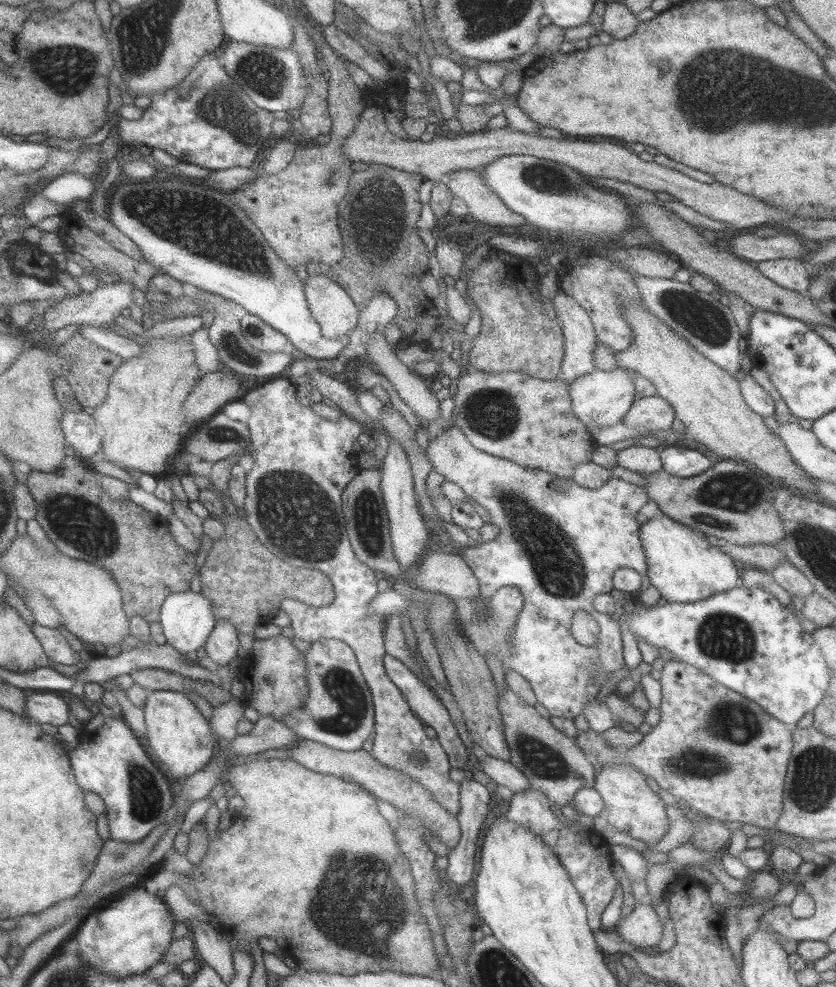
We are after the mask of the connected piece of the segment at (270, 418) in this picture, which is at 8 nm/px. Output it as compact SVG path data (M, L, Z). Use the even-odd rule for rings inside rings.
M278 376L274 377L262 384L258 387L258 399L255 402L250 403L248 406L251 408L252 415L248 420L248 427L250 429L250 438L251 438L251 449L248 450L248 453L251 454L253 460L252 469L249 471L246 477L246 486L247 492L250 497L250 500L254 502L254 508L256 508L256 528L254 528L254 532L258 532L259 541L274 555L277 556L280 560L291 564L294 567L298 568L310 568L322 571L326 576L328 576L329 580L332 581L333 589L335 592L334 600L330 603L328 607L316 609L315 607L309 606L305 602L299 601L298 599L293 598L284 598L281 602L281 609L286 612L288 618L290 618L290 625L294 629L295 638L308 642L310 644L322 641L323 639L335 639L341 642L344 642L354 653L356 659L358 661L360 671L370 688L371 695L373 696L373 704L375 705L375 732L376 736L374 736L374 746L371 751L371 757L373 757L376 761L380 761L383 765L386 765L388 768L400 771L409 777L414 778L415 781L418 781L420 785L425 786L426 789L432 793L433 799L445 809L449 810L449 813L452 813L456 818L457 814L460 810L460 785L454 780L450 779L450 761L448 761L448 755L446 755L446 751L444 748L438 743L438 740L432 740L425 733L425 723L422 722L421 718L416 716L413 710L410 708L406 697L402 695L402 692L390 681L388 675L386 675L386 670L384 669L383 659L386 656L387 651L385 650L385 630L388 628L388 620L386 618L380 617L380 615L376 615L376 612L370 611L369 602L379 593L377 582L379 581L376 578L376 571L372 570L369 566L366 566L353 551L347 529L347 520L343 513L342 508L342 499L341 494L343 493L346 485L359 473L362 469L358 463L359 453L354 450L354 441L358 437L360 433L365 431L364 425L360 425L358 421L352 419L350 415L340 414L340 418L334 422L330 422L315 414L314 411L310 408L310 406L305 406L300 403L297 399L298 392L296 391L296 385L293 385L290 382L290 378L282 378ZM414 751L418 751L418 753L424 753L424 757L426 760L424 762L416 762L414 758L412 758L412 753Z

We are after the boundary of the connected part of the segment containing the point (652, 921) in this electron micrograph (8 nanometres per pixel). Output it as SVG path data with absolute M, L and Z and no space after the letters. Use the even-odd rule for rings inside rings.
M648 900L638 904L635 909L614 926L613 936L620 936L624 942L636 947L658 945L662 938L663 925Z

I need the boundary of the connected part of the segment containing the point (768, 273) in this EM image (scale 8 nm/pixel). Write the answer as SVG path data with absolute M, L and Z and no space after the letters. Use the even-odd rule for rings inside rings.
M778 258L758 264L758 269L767 278L783 288L807 292L811 280L804 260L800 258Z

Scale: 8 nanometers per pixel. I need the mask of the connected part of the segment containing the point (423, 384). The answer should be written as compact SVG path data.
M377 332L373 341L367 345L366 357L371 359L380 368L380 374L384 375L396 388L400 398L421 418L424 426L433 424L441 419L440 401L430 389L430 385L423 376L416 374L408 365L404 365L398 357L391 344L386 341L385 333Z

